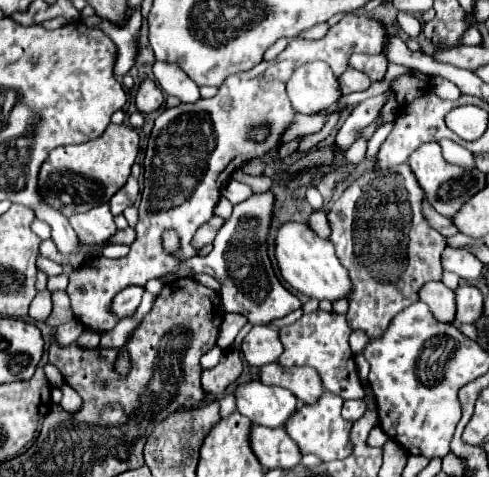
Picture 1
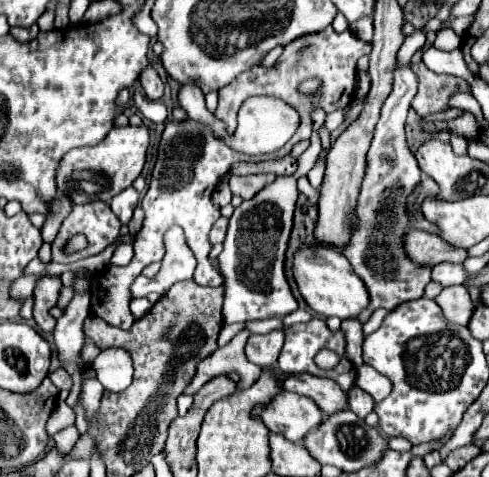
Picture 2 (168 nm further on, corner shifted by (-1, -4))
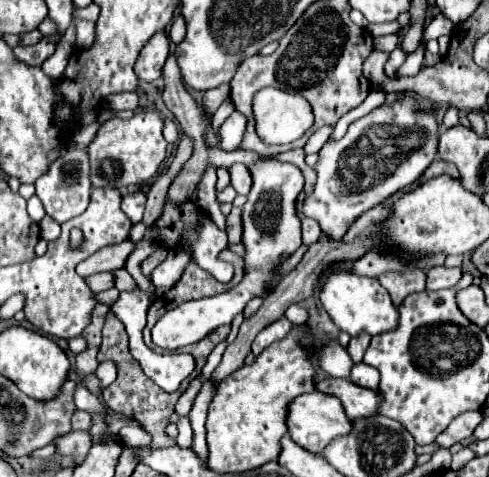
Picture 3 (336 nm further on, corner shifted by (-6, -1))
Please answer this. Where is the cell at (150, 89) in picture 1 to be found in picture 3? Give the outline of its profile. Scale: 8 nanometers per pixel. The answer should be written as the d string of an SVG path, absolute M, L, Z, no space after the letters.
M160 30L140 50L140 56L138 56L136 66L134 66L136 76L140 80L144 80L144 82L156 82L156 80L160 80L162 66L164 66L164 60L168 58L168 54L170 54L168 32Z

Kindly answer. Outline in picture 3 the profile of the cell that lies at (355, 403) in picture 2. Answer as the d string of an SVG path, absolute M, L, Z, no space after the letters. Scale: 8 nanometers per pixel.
M360 362L360 364L354 364L352 368L352 374L350 374L350 380L358 386L364 386L364 388L372 388L372 390L378 390L378 384L380 384L380 374L376 372L376 368Z

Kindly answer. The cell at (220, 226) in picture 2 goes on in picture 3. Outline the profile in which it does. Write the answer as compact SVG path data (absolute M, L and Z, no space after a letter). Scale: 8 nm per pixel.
M232 208L230 216L226 218L228 224L228 240L232 244L242 242L242 208Z

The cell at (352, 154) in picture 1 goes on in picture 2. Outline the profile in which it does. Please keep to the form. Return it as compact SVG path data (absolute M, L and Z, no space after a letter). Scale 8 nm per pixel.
M417 29L413 35L409 35L409 37L405 39L405 43L401 45L399 53L397 53L397 67L407 67L409 61L411 61L411 57L413 57L413 53L415 53L417 49L421 49L425 42L426 34L423 29Z

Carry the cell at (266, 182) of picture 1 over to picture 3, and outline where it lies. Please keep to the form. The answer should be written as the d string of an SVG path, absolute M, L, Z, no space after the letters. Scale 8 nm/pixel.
M232 164L228 168L228 172L230 172L230 184L234 186L234 190L238 194L246 196L250 192L250 186L252 186L252 176L246 170L246 166L244 164Z

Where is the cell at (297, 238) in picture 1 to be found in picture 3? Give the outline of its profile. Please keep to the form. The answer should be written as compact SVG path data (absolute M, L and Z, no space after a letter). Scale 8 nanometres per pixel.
M338 270L328 276L322 286L320 300L330 314L332 322L348 332L352 338L360 334L378 336L384 332L392 332L398 328L398 308L392 304L392 298L384 286L376 278L362 278L352 274L350 270Z

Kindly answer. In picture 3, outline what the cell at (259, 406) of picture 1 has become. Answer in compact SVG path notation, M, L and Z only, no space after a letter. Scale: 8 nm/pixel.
M310 392L302 394L296 400L292 400L288 410L288 434L290 438L302 446L304 450L312 454L322 454L322 450L338 436L346 436L352 430L352 422L344 412L344 406L336 396L324 394L324 392Z

